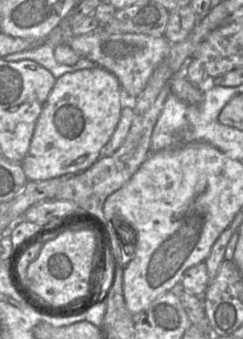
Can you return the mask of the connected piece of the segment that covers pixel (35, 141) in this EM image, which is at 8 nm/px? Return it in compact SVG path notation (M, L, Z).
M101 66L57 78L37 120L28 154L21 163L27 180L68 177L90 168L110 140L125 104L119 80Z

